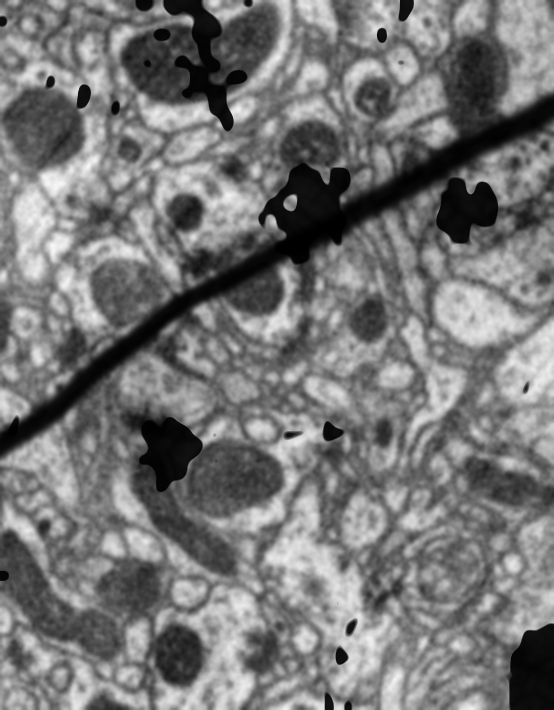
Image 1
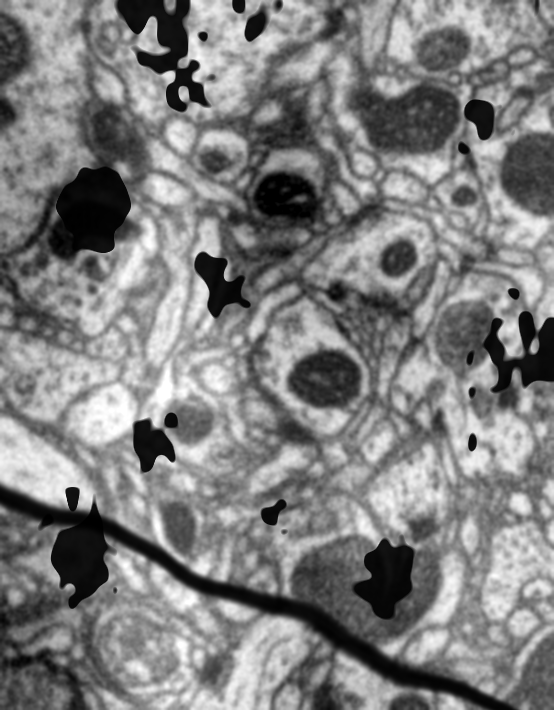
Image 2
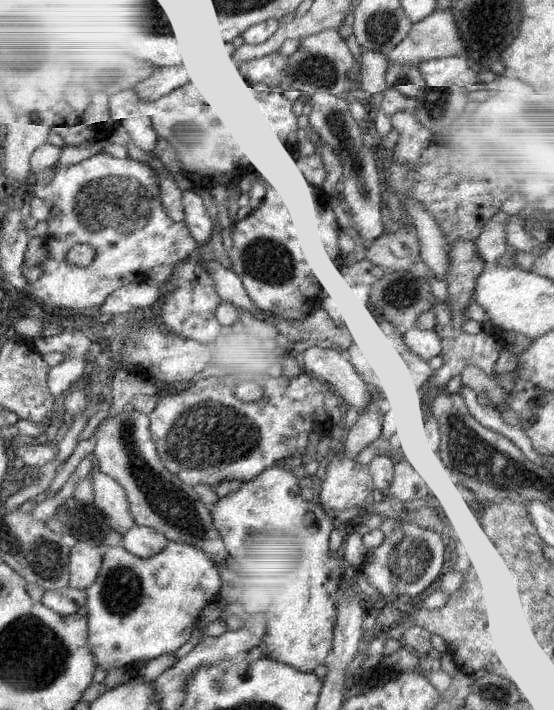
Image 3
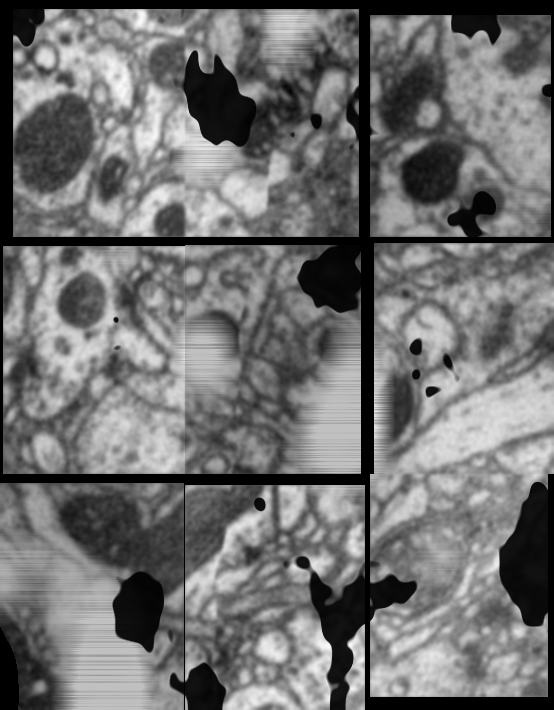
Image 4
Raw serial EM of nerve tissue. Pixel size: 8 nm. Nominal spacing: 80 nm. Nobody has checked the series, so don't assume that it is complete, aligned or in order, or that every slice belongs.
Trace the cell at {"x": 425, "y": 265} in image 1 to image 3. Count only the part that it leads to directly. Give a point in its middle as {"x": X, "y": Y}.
{"x": 490, "y": 245}

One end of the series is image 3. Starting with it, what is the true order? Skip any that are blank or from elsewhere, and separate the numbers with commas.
3, 1, 2, 4

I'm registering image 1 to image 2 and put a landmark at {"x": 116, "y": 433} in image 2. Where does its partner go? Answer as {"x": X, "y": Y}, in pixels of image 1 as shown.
{"x": 443, "y": 327}

